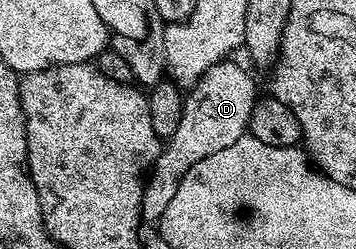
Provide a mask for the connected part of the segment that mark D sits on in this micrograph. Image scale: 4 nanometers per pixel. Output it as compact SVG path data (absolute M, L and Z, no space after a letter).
M231 62L213 65L204 75L199 76L198 81L188 90L191 92L186 92L177 131L160 150L149 178L143 185L141 209L144 224L158 224L165 209L169 209L169 201L173 201L173 193L177 193L177 185L185 173L193 169L193 165L213 157L213 153L221 153L221 149L236 146L242 140L239 138L248 134L249 113L253 113L257 98L255 79L241 64Z

